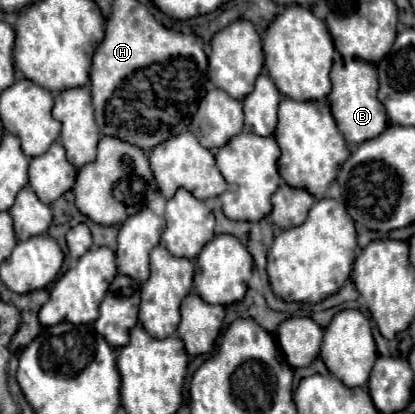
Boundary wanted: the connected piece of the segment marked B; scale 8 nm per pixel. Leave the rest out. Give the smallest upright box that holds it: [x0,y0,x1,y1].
[327,54,387,144]

